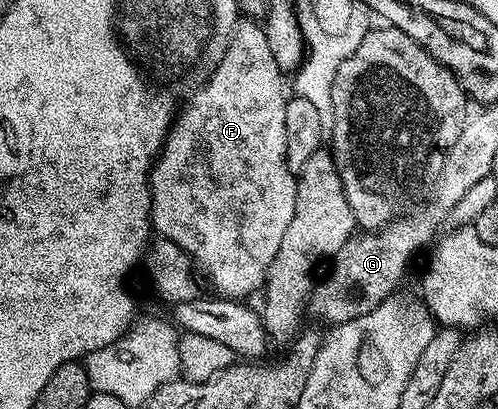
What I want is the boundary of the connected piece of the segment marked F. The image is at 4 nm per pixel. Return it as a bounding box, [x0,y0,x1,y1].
[149,21,297,300]

